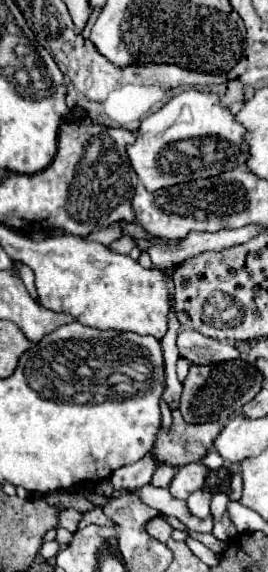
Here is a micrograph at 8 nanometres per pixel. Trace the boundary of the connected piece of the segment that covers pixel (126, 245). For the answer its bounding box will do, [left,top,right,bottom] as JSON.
[108,235,138,255]

